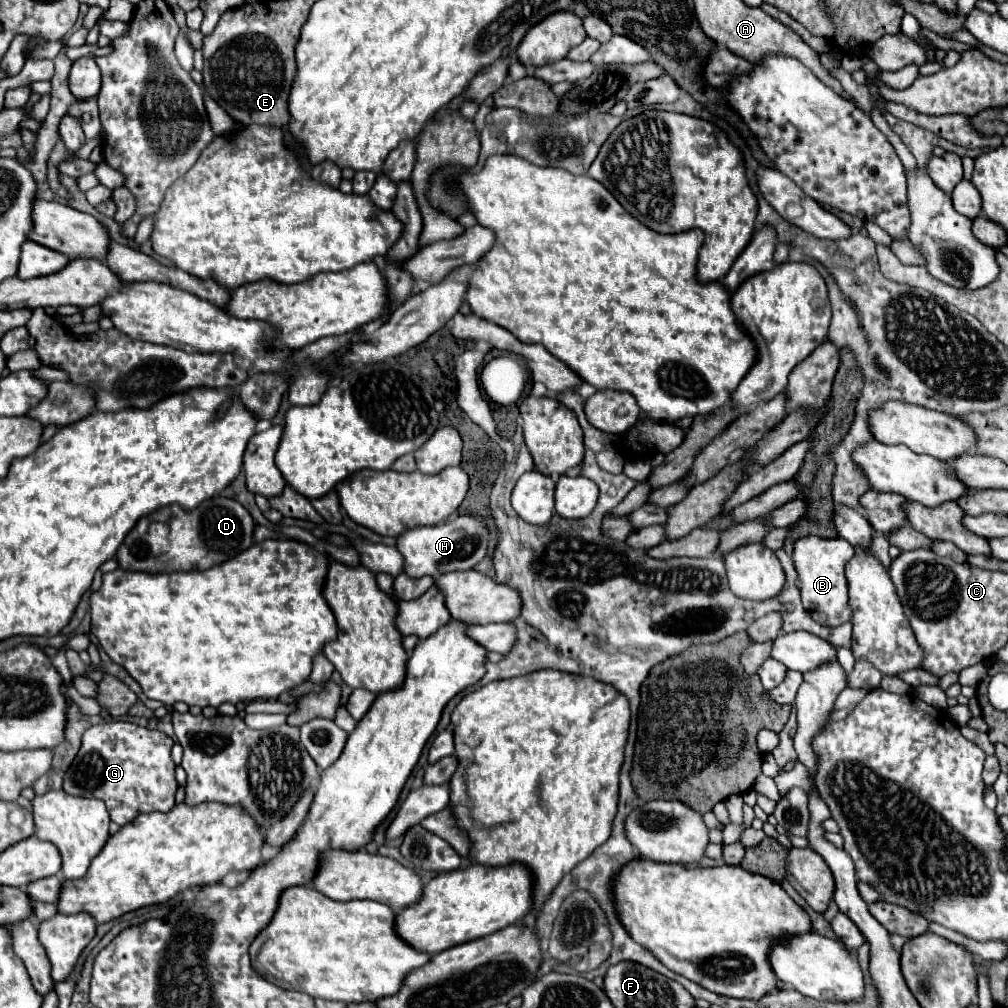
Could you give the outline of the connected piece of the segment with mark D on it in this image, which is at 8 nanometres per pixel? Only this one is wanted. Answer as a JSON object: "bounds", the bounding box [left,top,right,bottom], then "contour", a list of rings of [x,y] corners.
{"bounds":[117,496,255,572],"contour":[[[213,496],[193,510],[183,510],[179,504],[171,504],[135,524],[125,536],[117,560],[121,568],[137,572],[207,570],[247,550],[253,544],[253,528],[255,522],[251,514],[231,498]]]}

